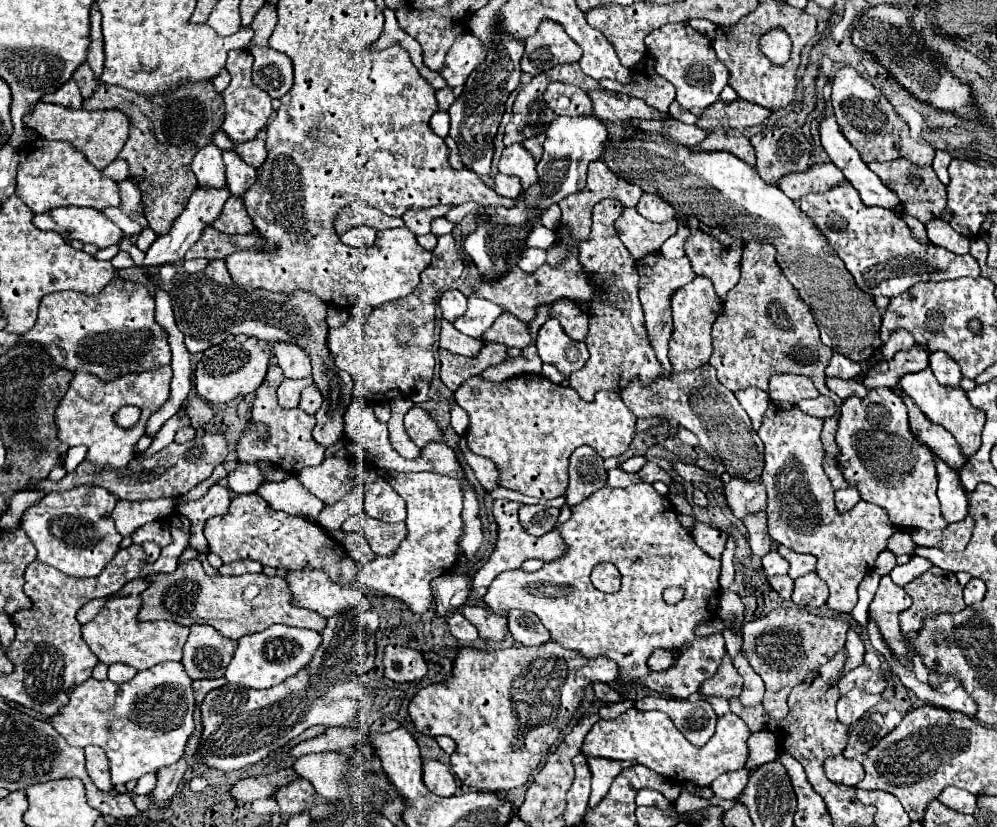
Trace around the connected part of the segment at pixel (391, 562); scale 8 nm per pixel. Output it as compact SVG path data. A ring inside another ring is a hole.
M375 470L399 496L407 502L407 536L399 544L393 556L375 556L367 564L359 566L357 582L369 590L379 590L393 596L409 606L411 612L423 614L433 604L431 580L445 574L457 560L457 540L463 536L463 488L465 480L437 476L429 472L397 472L397 470Z

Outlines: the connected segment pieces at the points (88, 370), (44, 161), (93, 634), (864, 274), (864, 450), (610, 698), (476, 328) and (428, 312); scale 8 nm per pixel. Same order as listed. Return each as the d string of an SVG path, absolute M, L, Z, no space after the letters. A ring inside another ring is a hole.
M113 278L107 288L95 296L85 296L81 292L55 292L45 296L39 306L37 324L19 338L19 344L39 344L51 356L53 366L69 368L73 374L93 374L101 382L111 382L125 374L147 372L171 362L167 332L155 320L153 296L143 284L123 278Z
M35 138L21 146L15 194L35 214L45 214L59 206L91 206L95 210L105 210L109 206L117 208L121 204L119 184L115 180L93 168L73 146L45 138Z
M113 594L107 598L99 614L83 626L83 638L87 646L93 650L93 654L99 658L99 662L107 666L123 662L127 666L133 666L135 670L147 670L165 660L181 660L181 650L189 636L189 628L167 620L139 622L137 620L139 610L141 610L139 596Z
M847 180L823 194L807 194L799 200L799 204L801 210L807 212L807 216L827 236L829 244L833 244L857 286L871 296L893 298L917 282L943 282L961 276L979 276L979 264L971 254L957 256L941 246L921 244L901 216L885 208L865 206Z
M889 388L869 390L865 398L849 398L841 404L839 428L835 434L839 454L835 462L841 468L849 486L859 490L861 500L881 506L891 524L903 532L925 528L943 530L949 522L943 520L937 500L937 468L931 450L921 444L909 430L907 408L903 400Z
M593 682L591 686L593 686L595 696L597 696L601 702L605 702L605 704L621 702L621 700L623 700L623 696L621 696L617 690L613 690L609 684L605 684L605 682Z
M471 298L469 300L469 308L463 316L459 316L453 326L471 336L471 338L481 338L485 330L489 330L489 326L495 322L495 318L503 314L503 310L493 304L491 300L485 300L485 298Z
M451 234L439 236L439 244L433 250L433 260L431 264L421 272L421 282L415 288L413 294L401 300L387 302L383 306L373 308L369 316L351 316L343 308L327 308L327 348L333 356L333 362L337 368L345 370L351 374L355 382L355 396L367 400L369 404L379 404L385 400L391 402L391 420L389 424L389 440L391 446L403 456L403 458L417 458L419 448L405 436L403 430L403 418L413 408L411 398L399 398L399 396L409 396L413 390L413 384L419 378L429 378L433 374L433 344L435 344L435 300L439 290L449 288L455 280L459 280L463 274L463 260L457 252L455 240ZM405 322L415 324L415 338L411 340L409 346L399 346L397 344L397 328Z

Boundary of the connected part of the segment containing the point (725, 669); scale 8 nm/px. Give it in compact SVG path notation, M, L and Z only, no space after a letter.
M725 654L717 672L701 684L699 692L705 694L705 696L721 696L721 698L729 700L729 698L739 696L741 688L743 688L743 680L737 674L737 670L733 668L731 656Z

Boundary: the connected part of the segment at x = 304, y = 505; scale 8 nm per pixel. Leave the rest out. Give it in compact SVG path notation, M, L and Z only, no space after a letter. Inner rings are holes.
M289 476L283 482L267 482L257 490L259 496L273 508L283 510L291 516L317 522L325 504L315 498L295 476Z

